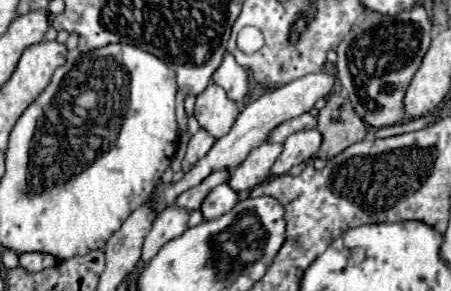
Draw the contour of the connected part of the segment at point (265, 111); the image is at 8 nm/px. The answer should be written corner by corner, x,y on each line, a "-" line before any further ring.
324,71
322,73
312,73
312,75
304,75
304,77
296,79
296,81
292,81
288,85
282,85
282,87
276,87
272,91
266,91
256,101
248,103
244,107
244,111
238,115
238,119
234,121
232,129
224,137
216,139
216,145
212,145
212,153
208,153
208,157
202,157
180,181
168,183
168,185
158,185
158,189
156,189
156,209
158,211
166,209
168,205
172,205
176,201
176,197
180,193
184,193
186,189
198,185
210,173
214,173
218,169
228,169
230,171
230,169
238,167
240,161
244,161
244,157
248,157
248,153
256,145
262,145
268,139
268,133
274,127
278,127
280,123
284,123
284,121
288,121
292,117
298,117
302,113
308,113
318,99
322,99
322,97
326,97
330,93
332,85
334,85
334,77
332,75
328,75

